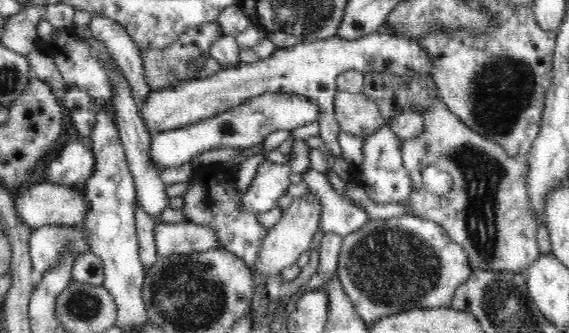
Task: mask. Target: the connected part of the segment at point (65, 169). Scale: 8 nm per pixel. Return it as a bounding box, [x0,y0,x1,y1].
[44,140,95,186]

